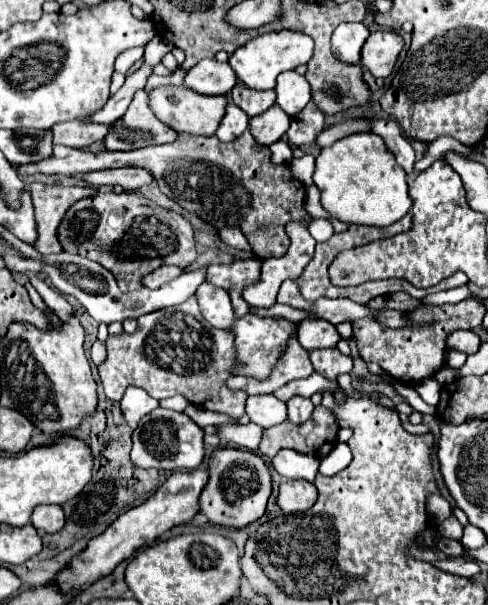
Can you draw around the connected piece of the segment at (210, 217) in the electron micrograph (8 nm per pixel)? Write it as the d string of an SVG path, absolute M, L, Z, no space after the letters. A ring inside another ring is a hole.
M244 131L238 139L222 143L214 135L200 137L180 133L176 141L168 145L144 147L136 151L80 151L64 145L54 145L52 157L36 163L24 165L18 169L18 175L34 173L62 173L62 175L80 175L98 169L116 169L116 167L140 167L148 169L154 177L158 189L184 207L190 213L196 213L204 223L214 229L238 225L254 249L254 255L260 259L280 257L290 247L290 237L286 233L286 223L304 221L310 223L304 209L306 187L296 181L288 165L272 165L270 149L258 145L250 131Z

